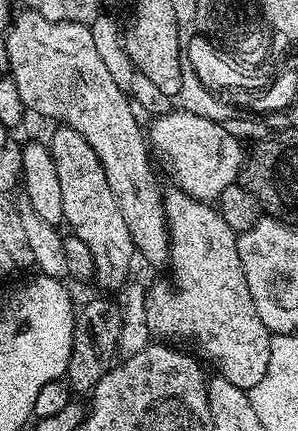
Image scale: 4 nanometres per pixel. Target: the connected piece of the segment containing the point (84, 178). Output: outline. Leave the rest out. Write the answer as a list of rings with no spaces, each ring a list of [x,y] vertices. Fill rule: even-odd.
[[[63,125],[55,128],[57,131],[50,138],[52,156],[58,169],[58,182],[62,189],[62,213],[64,214],[64,223],[69,227],[71,234],[82,237],[86,241],[90,253],[94,253],[94,265],[96,266],[95,286],[100,287],[120,287],[125,286],[129,278],[128,270],[132,267],[132,255],[137,254],[137,249],[132,243],[130,229],[126,229],[126,217],[122,217],[122,209],[118,209],[118,201],[114,193],[110,193],[110,181],[106,181],[106,169],[102,169],[102,161],[98,161],[98,153],[90,149],[90,141],[78,133],[78,129],[65,127]]]

